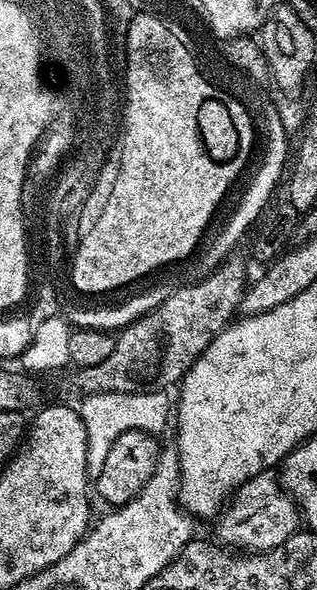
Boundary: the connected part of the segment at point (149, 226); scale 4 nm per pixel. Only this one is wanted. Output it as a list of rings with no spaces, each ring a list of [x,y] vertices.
[[[149,18],[132,21],[127,31],[125,118],[121,124],[123,152],[119,155],[119,172],[116,173],[115,180],[111,183],[111,192],[107,195],[107,204],[104,205],[103,212],[96,217],[91,232],[87,236],[84,234],[74,248],[74,256],[71,259],[70,286],[75,286],[77,290],[84,291],[87,295],[99,295],[102,291],[115,291],[118,287],[123,287],[126,283],[131,283],[134,279],[139,279],[142,275],[147,275],[150,271],[165,266],[166,263],[175,263],[178,259],[185,258],[195,246],[198,248],[208,230],[206,229],[207,222],[210,221],[215,206],[222,201],[223,194],[231,187],[231,182],[242,173],[243,166],[248,166],[246,154],[249,135],[247,116],[240,111],[239,104],[228,102],[215,91],[211,91],[206,83],[203,83],[203,80],[195,73],[195,67],[192,66],[187,51],[183,50],[183,47],[179,46],[179,43],[167,34],[159,23]]]

